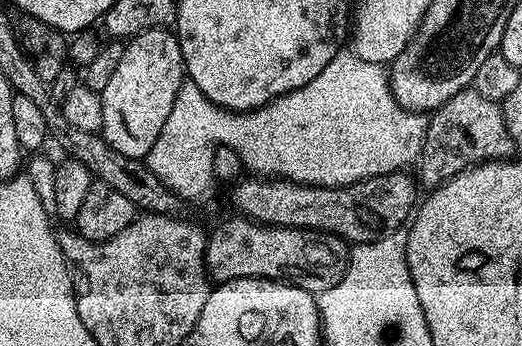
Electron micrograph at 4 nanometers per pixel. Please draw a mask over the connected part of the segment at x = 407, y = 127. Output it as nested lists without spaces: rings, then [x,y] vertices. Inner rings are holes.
[[[340,50],[333,58],[333,62],[329,62],[329,66],[325,66],[325,70],[321,70],[321,74],[317,74],[317,78],[313,78],[313,82],[309,82],[289,94],[278,96],[273,102],[269,102],[260,108],[255,108],[252,112],[230,112],[227,108],[218,108],[213,102],[209,102],[209,98],[205,98],[205,94],[201,94],[201,90],[197,90],[195,84],[184,82],[177,90],[177,98],[173,102],[173,110],[169,114],[169,122],[165,122],[163,132],[157,134],[157,142],[153,142],[153,150],[149,150],[145,163],[164,186],[169,191],[174,192],[183,202],[203,200],[207,196],[207,191],[213,186],[216,187],[217,181],[213,174],[213,154],[221,144],[239,152],[241,162],[248,173],[258,174],[263,178],[278,177],[280,180],[292,180],[295,184],[311,184],[315,188],[344,188],[374,176],[384,176],[390,172],[402,172],[410,169],[410,164],[412,167],[418,161],[423,149],[425,134],[427,133],[427,121],[428,117],[424,113],[411,112],[409,109],[400,106],[397,98],[391,92],[389,72],[384,65],[365,62],[365,58],[357,58],[357,54],[353,50]]]

